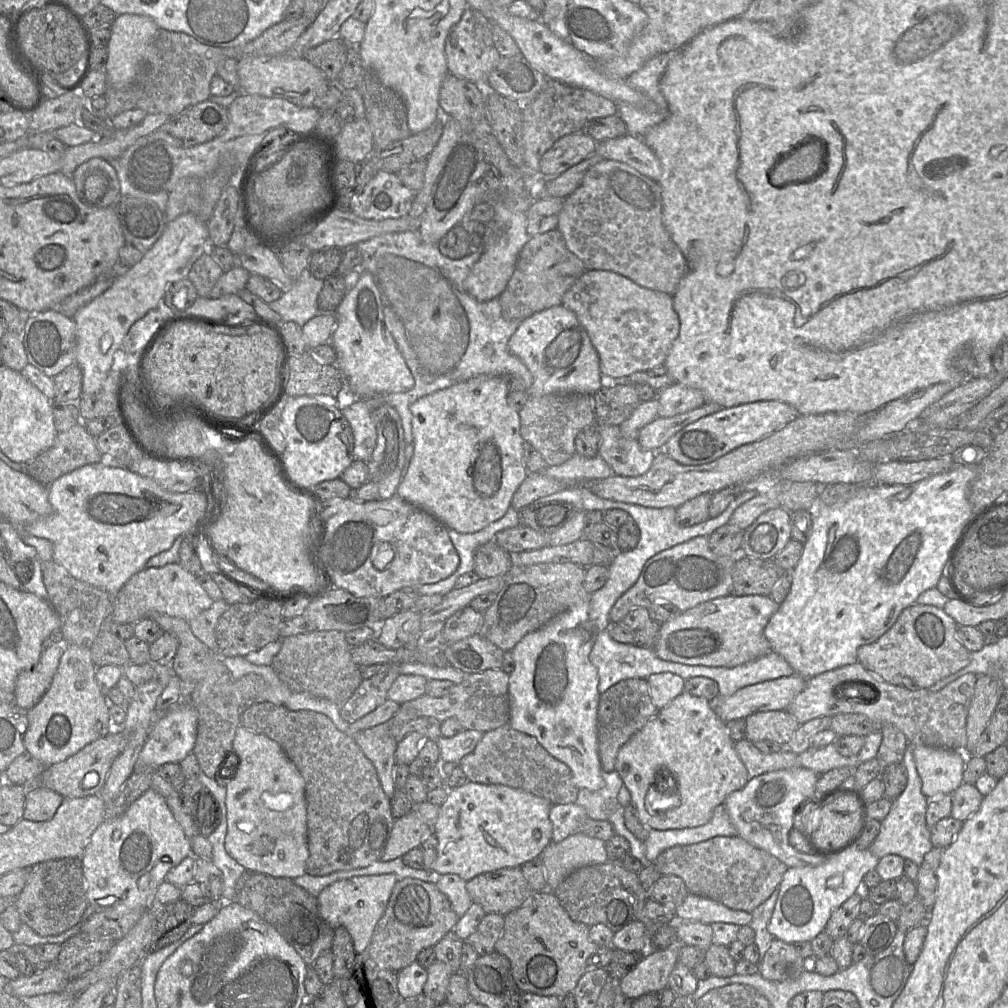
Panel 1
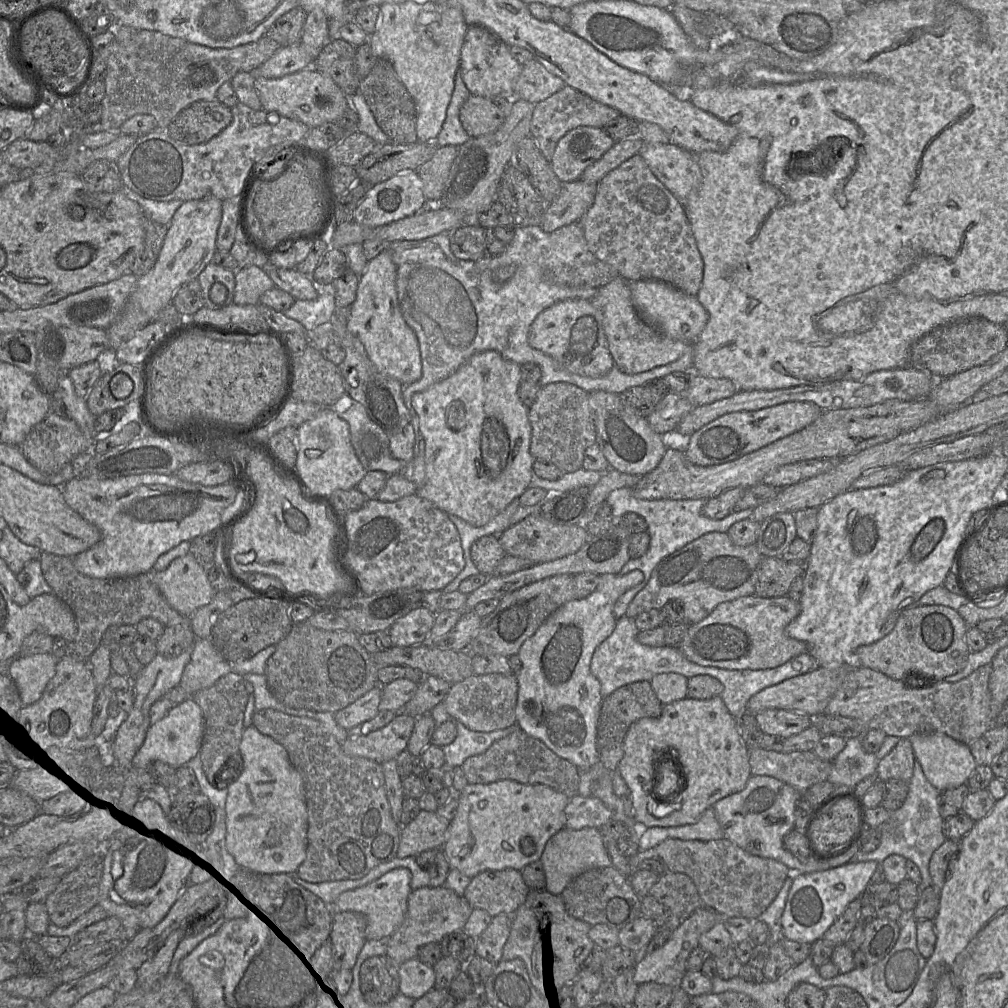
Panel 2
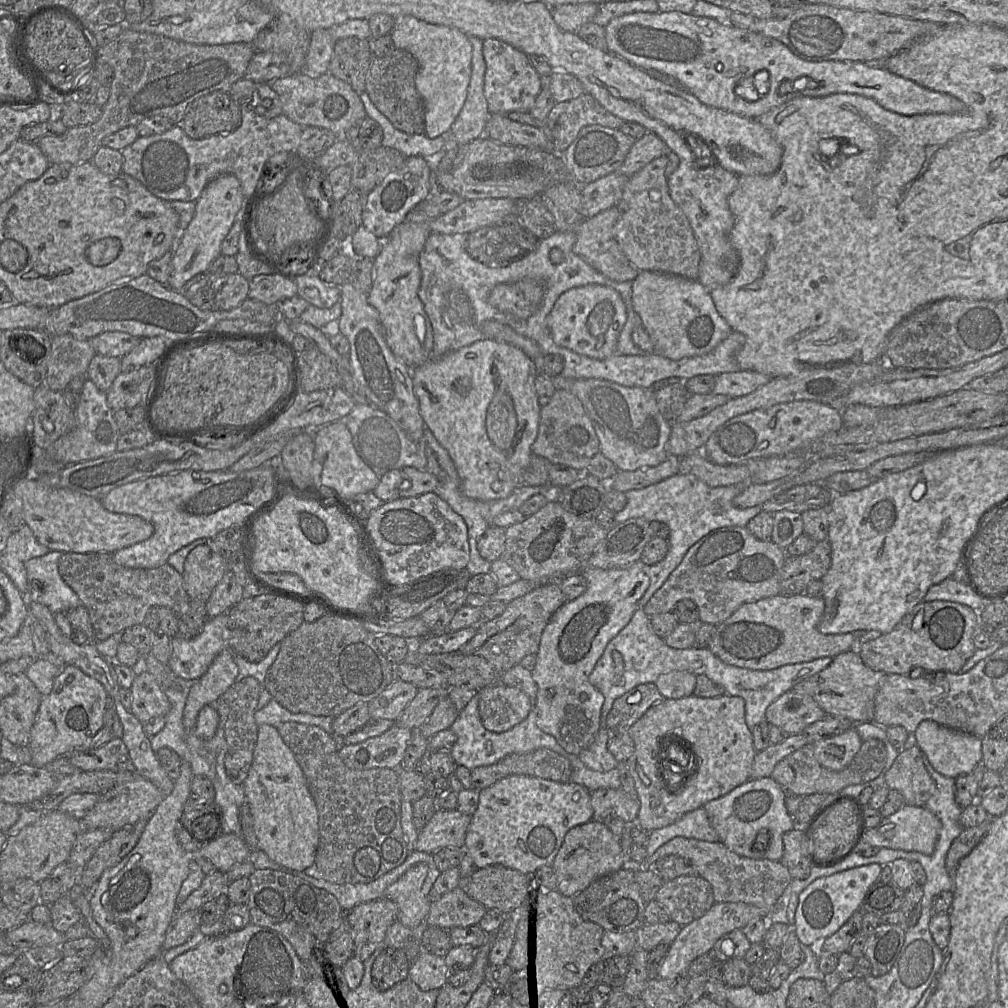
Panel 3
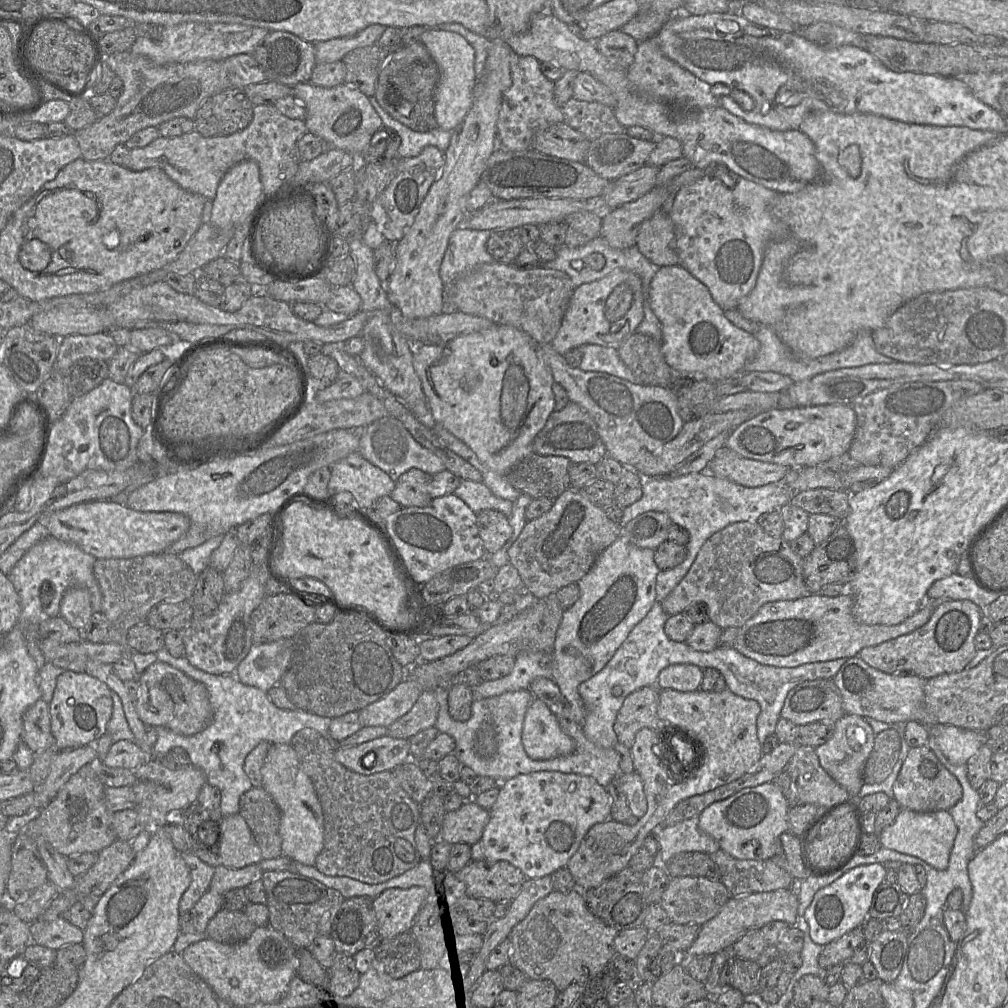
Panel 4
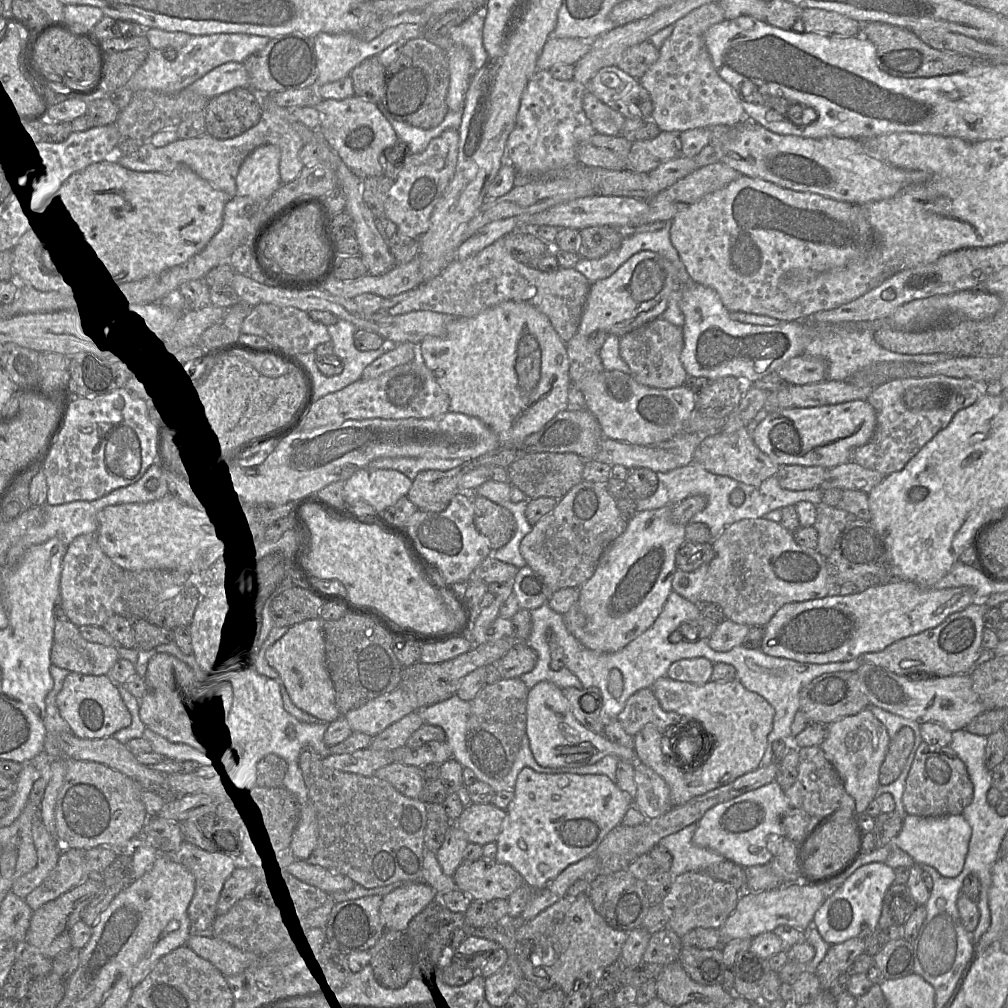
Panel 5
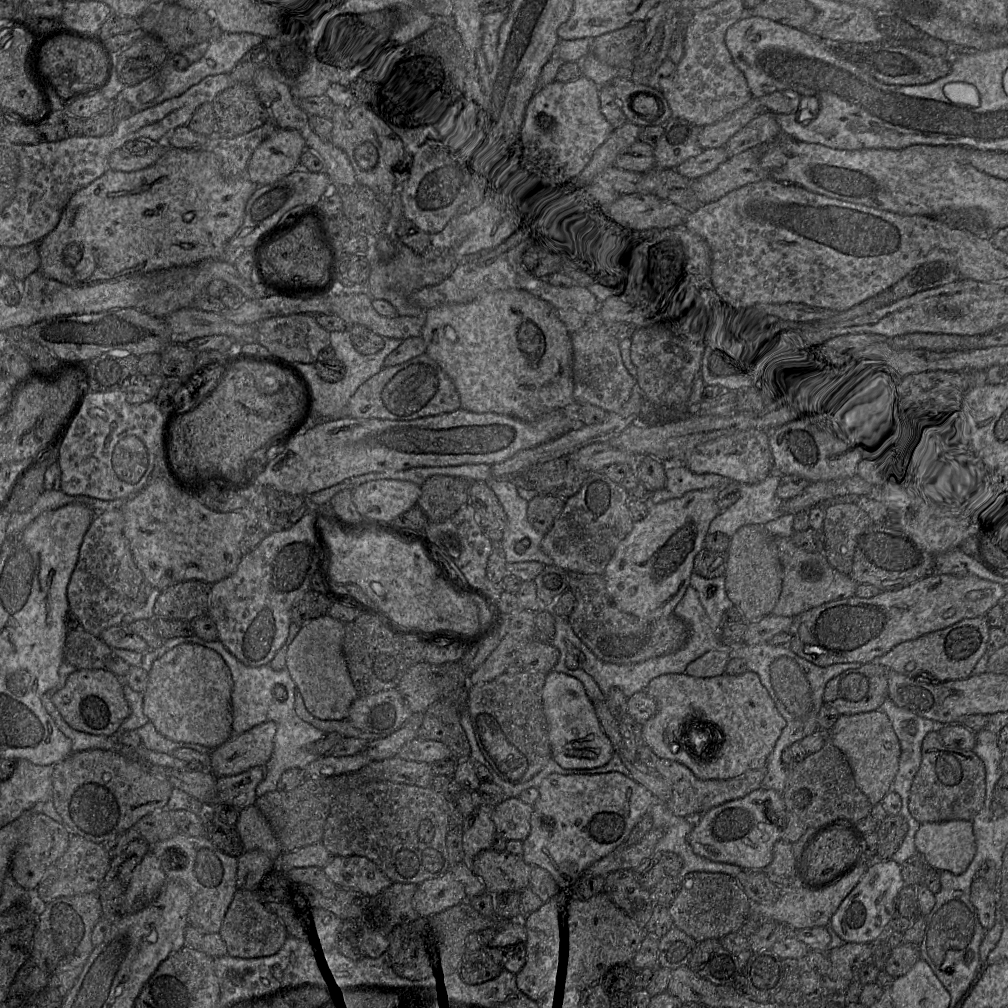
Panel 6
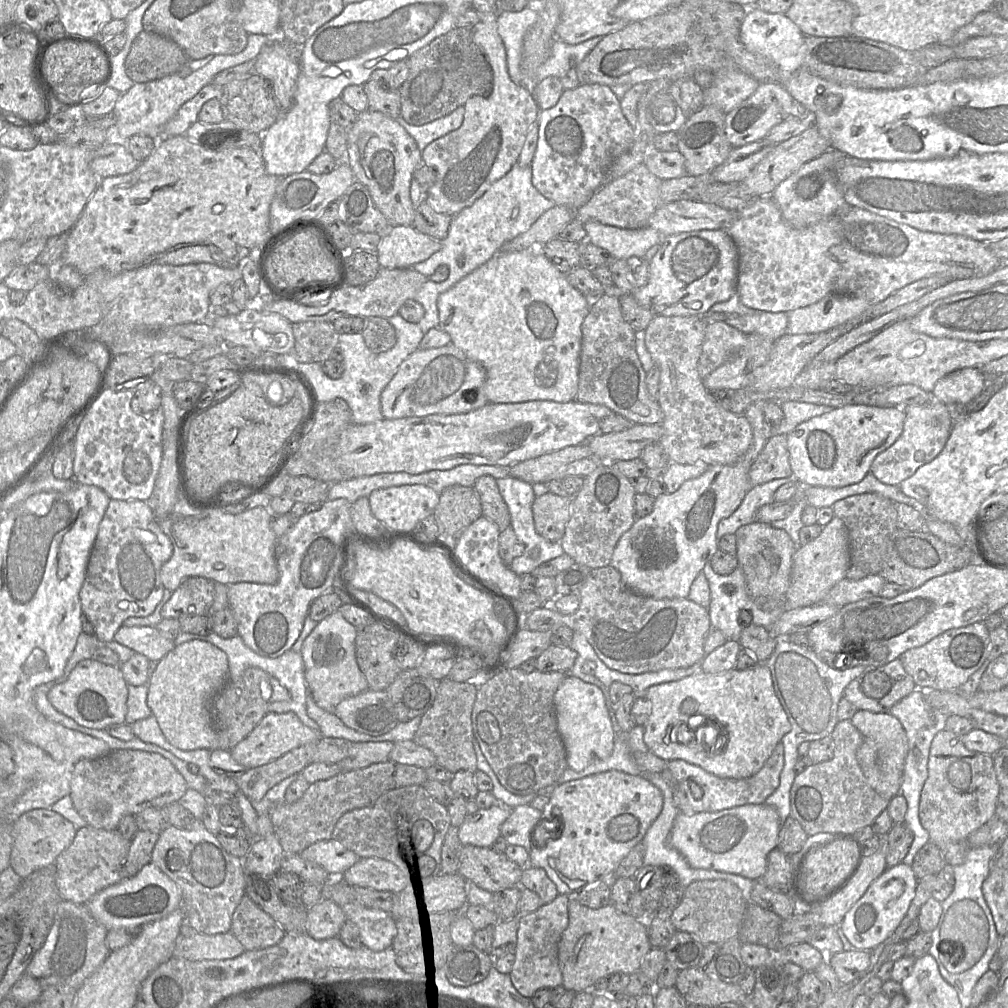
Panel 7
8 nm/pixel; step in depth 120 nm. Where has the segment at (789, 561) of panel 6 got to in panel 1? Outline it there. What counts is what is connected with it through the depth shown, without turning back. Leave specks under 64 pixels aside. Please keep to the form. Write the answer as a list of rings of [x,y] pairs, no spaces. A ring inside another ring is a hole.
[[[698,536],[663,550],[645,563],[636,583],[615,602],[609,614],[610,622],[621,623],[623,618],[631,610],[638,607],[649,609],[654,604],[670,602],[675,605],[680,612],[684,612],[703,602],[727,596],[731,594],[732,569],[734,564],[735,556],[720,556],[711,550],[708,536]]]

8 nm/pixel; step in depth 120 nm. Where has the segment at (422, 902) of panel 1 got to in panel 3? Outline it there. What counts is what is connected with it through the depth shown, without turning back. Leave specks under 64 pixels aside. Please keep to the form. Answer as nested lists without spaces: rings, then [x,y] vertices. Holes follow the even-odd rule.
[[[461,885],[431,901],[426,925],[448,931],[479,925],[487,911],[486,907],[473,899]]]

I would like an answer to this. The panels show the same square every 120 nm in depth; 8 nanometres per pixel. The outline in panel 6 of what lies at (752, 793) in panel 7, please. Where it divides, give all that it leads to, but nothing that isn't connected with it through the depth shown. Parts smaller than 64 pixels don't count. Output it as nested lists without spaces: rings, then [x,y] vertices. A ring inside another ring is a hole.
[[[659,759],[655,772],[671,785],[672,793],[666,801],[667,808],[677,816],[695,819],[714,807],[743,798],[759,789],[766,774],[766,764],[765,767],[750,770],[738,777],[724,780],[699,779],[685,765],[668,759]]]

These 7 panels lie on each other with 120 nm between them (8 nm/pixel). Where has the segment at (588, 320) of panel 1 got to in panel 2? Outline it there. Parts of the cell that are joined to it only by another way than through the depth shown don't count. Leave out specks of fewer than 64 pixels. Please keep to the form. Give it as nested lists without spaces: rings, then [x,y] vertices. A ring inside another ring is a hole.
[[[621,277],[597,288],[596,294],[589,300],[603,314],[603,328],[608,350],[614,366],[623,373],[638,374],[669,364],[692,347],[690,343],[665,337],[644,322],[632,304],[629,283]]]

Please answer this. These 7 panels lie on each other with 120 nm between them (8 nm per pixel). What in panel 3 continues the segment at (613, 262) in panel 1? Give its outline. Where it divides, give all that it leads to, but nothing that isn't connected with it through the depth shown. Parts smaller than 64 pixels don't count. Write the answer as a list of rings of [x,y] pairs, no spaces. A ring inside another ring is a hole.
[[[661,156],[629,177],[621,199],[616,205],[620,215],[614,233],[625,256],[640,271],[662,272],[698,280],[700,251],[689,221],[672,200],[668,187],[668,176],[676,169],[679,161],[677,156],[674,160]]]

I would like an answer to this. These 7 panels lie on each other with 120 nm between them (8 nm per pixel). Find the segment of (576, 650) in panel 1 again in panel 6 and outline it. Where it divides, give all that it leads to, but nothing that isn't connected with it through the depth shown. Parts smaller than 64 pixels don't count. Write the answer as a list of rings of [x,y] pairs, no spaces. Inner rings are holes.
[[[717,488],[692,490],[680,497],[650,504],[646,516],[633,522],[631,531],[619,542],[603,572],[607,592],[620,611],[647,621],[673,613],[690,585],[694,559],[705,547],[704,540],[709,533],[709,525],[722,511],[717,504],[718,493]]]

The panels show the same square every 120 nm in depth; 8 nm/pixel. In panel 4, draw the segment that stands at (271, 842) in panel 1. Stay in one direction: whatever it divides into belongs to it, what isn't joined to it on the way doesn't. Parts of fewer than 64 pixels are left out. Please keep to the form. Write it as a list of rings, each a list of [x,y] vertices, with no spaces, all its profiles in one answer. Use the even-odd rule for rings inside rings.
[[[271,744],[261,774],[262,788],[271,795],[281,811],[282,856],[295,863],[314,866],[323,849],[323,812],[314,786],[291,744]]]

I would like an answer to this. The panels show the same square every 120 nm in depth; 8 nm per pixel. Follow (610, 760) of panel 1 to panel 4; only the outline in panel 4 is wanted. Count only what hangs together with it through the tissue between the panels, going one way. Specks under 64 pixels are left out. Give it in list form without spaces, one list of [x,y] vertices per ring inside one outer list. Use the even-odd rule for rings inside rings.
[[[656,686],[642,687],[625,698],[613,725],[619,743],[630,749],[642,728],[655,730],[658,735],[674,729],[658,717],[658,702],[659,689]]]

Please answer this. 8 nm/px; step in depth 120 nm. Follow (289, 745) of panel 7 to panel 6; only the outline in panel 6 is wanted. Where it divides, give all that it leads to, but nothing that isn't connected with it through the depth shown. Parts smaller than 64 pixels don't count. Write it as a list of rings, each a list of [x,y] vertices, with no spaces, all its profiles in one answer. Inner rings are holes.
[[[268,721],[230,737],[209,753],[209,771],[220,778],[237,775],[255,766],[264,766],[273,752],[276,730],[276,723]]]

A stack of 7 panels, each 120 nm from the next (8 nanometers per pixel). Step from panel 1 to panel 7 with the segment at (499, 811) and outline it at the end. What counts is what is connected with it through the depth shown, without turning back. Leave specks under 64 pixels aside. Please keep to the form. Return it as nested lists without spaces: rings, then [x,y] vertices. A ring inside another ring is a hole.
[[[610,770],[558,784],[542,810],[542,819],[551,820],[560,830],[559,838],[530,849],[529,865],[542,868],[555,883],[559,894],[574,896],[585,887],[610,881],[620,862],[645,837],[663,807],[661,791],[645,775],[634,776]]]

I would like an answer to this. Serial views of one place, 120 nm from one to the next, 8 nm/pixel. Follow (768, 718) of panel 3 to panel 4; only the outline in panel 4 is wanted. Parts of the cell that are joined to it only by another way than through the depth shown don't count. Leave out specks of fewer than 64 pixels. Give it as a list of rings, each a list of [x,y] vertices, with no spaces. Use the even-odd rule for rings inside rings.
[[[832,679],[805,681],[791,689],[780,717],[803,726],[814,722],[835,723],[845,715],[839,691]]]

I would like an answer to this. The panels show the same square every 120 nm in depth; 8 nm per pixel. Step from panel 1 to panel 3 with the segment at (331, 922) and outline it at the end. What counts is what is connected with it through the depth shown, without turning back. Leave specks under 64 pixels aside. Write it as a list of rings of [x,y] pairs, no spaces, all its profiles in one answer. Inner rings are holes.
[[[418,863],[409,868],[397,881],[391,884],[384,893],[384,898],[393,901],[398,908],[397,921],[408,928],[422,927],[427,920],[431,899],[422,891],[423,883],[429,867],[425,863]]]

